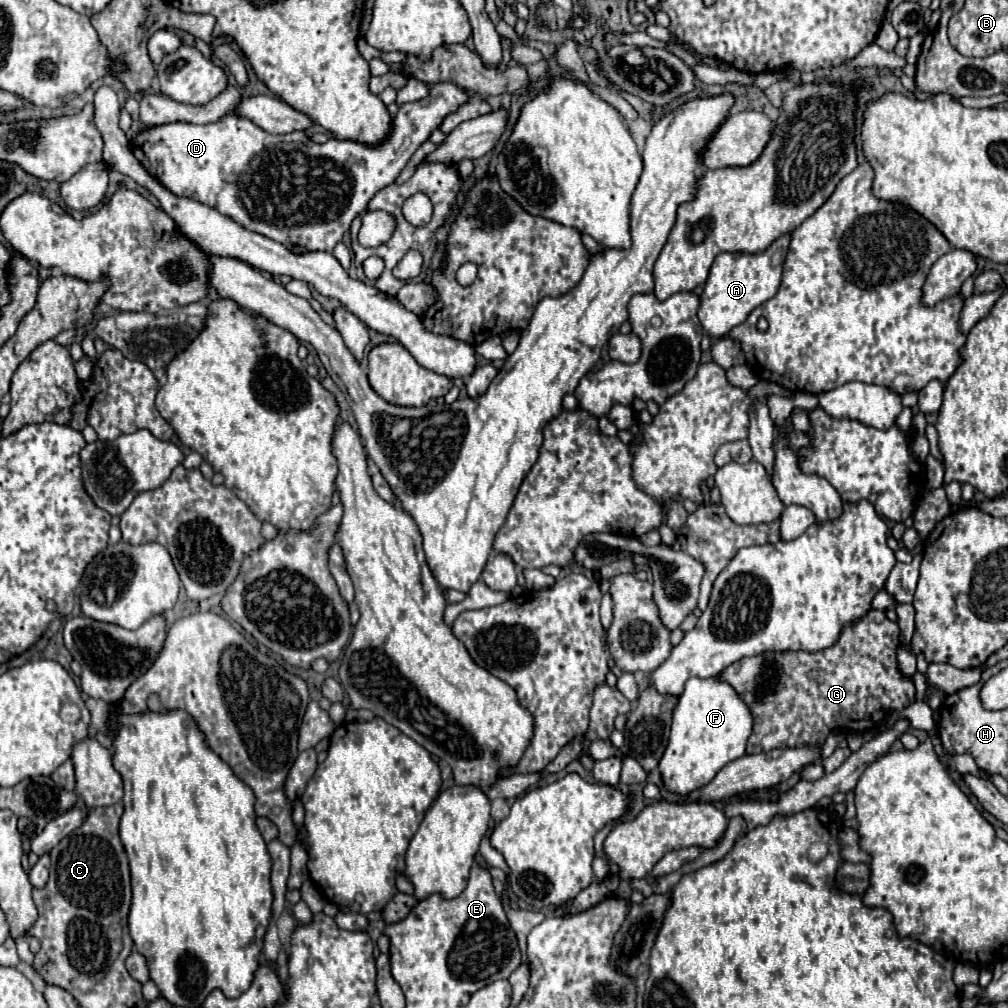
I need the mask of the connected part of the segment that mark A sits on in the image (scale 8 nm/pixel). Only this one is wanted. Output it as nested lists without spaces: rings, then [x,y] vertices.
[[[782,236],[762,254],[722,252],[720,256],[716,256],[712,270],[708,274],[708,280],[704,284],[704,290],[700,296],[700,308],[698,308],[700,324],[708,336],[722,338],[734,326],[742,324],[756,306],[768,302],[778,292],[788,244],[790,244],[790,236]]]

